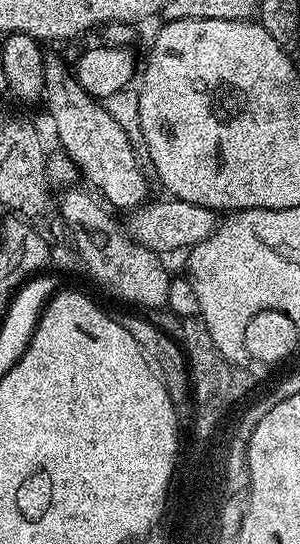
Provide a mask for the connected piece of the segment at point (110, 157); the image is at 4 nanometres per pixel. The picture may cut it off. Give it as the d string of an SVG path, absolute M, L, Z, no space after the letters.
M47 56L44 62L43 73L46 80L44 101L50 104L58 141L62 144L63 151L70 156L71 163L99 189L97 192L111 206L114 204L118 209L130 211L143 204L148 197L146 177L138 166L134 145L126 135L125 129L108 110L98 106L101 104L95 98L78 88L73 80L66 81L68 69L65 69L56 58Z

